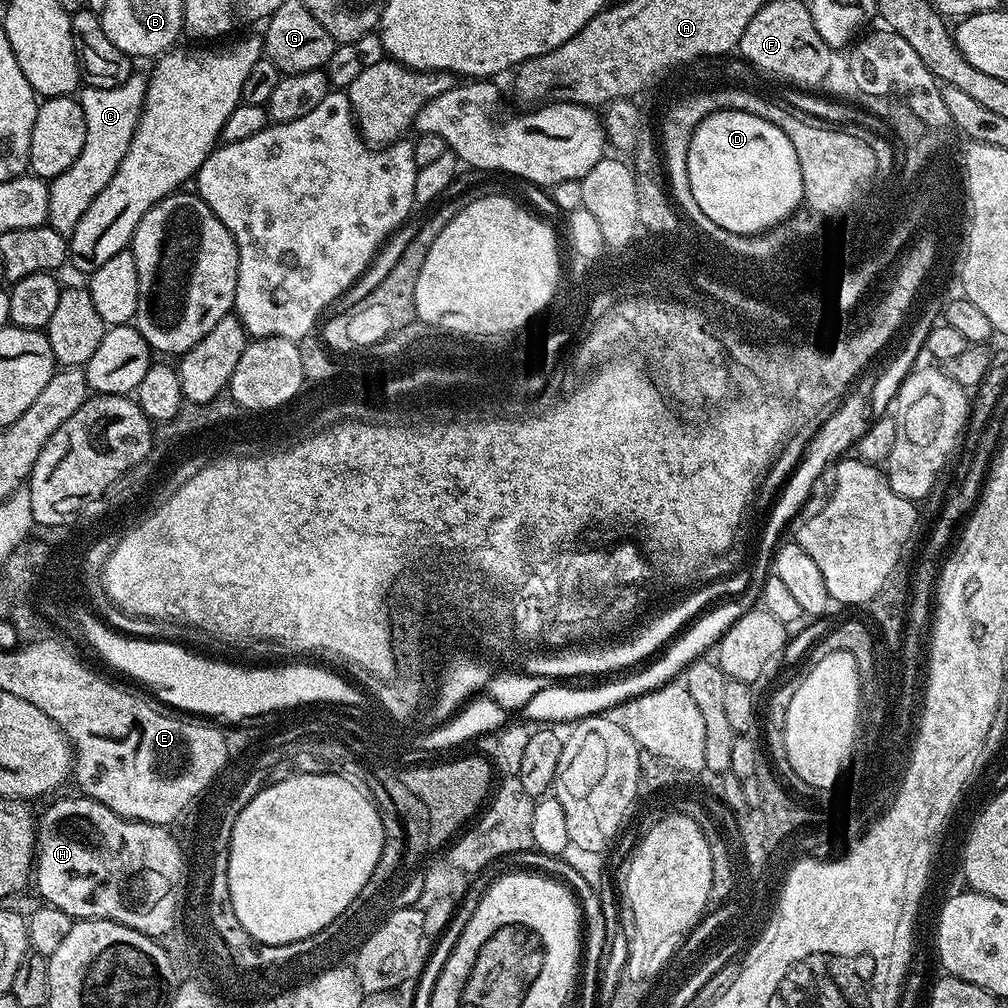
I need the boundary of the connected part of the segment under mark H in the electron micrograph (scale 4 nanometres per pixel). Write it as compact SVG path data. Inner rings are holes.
M83 794L75 795L56 800L44 813L39 813L34 861L34 888L36 884L36 892L41 896L39 899L58 910L66 910L66 914L76 920L113 920L153 938L173 931L172 908L180 868L174 838L158 825L124 820L116 816L114 810L102 806L102 802Z

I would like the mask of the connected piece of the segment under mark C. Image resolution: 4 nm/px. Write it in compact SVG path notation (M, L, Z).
M133 74L122 86L112 88L83 87L78 99L82 106L83 113L86 114L86 138L84 139L82 151L78 154L78 159L70 166L69 170L64 170L62 174L56 175L48 184L50 194L50 210L48 211L49 227L57 230L63 236L70 236L78 220L82 218L86 207L90 206L94 198L98 196L109 184L110 178L117 172L122 158L129 149L129 144L133 138L137 122L140 120L141 110L144 106L145 90L147 79L140 74Z

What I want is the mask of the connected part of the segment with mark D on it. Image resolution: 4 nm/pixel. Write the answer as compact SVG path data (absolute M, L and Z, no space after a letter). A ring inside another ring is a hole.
M723 108L721 112L710 114L696 129L690 138L690 146L688 147L688 157L686 158L686 170L690 180L690 194L694 194L694 200L698 202L704 214L704 219L709 225L713 224L716 228L721 228L721 233L742 234L755 236L756 233L762 233L769 228L775 228L791 214L792 211L799 209L804 203L804 190L802 178L802 166L798 166L798 154L794 154L794 146L790 142L790 138L786 138L786 134L782 134L782 130L778 130L778 126L774 126L774 122L766 122L766 118L754 118L754 114L746 114L739 112L733 108Z

